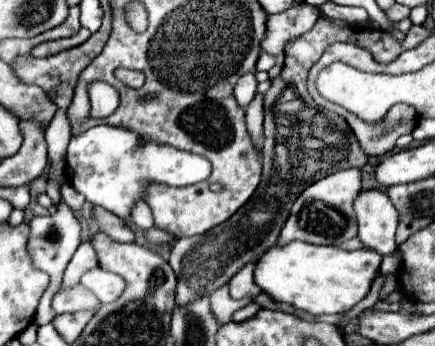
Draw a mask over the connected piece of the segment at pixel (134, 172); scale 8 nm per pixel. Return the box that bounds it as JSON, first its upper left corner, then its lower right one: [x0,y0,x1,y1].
[67,127,211,219]

